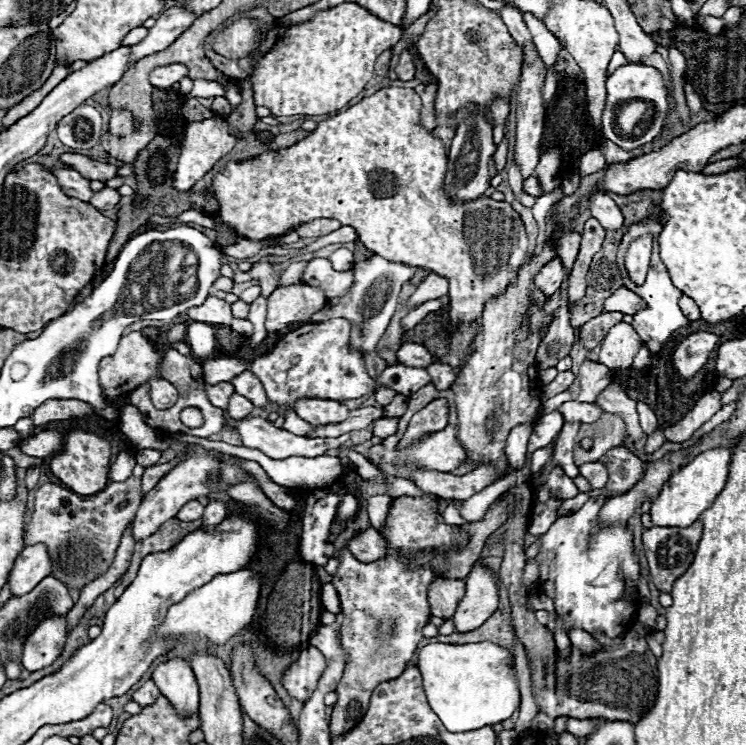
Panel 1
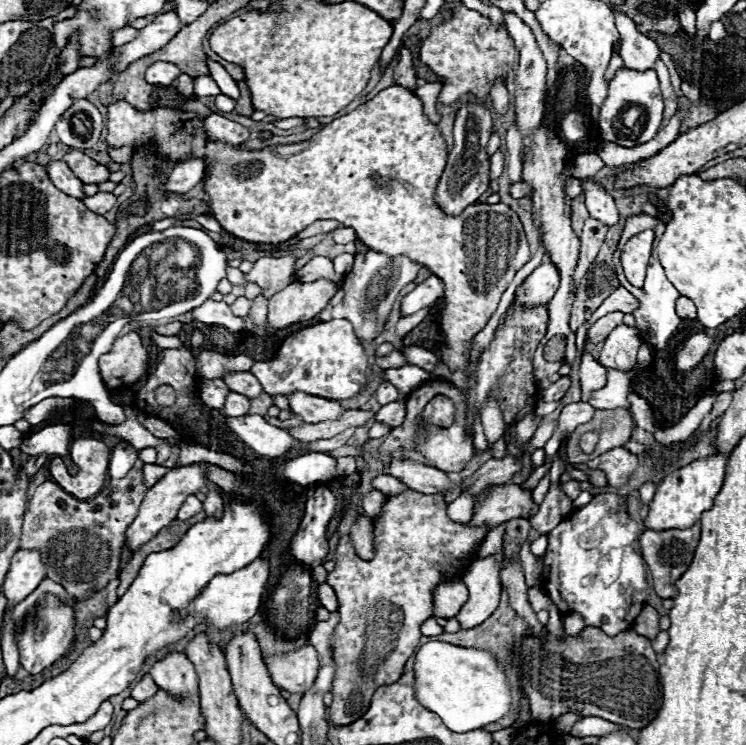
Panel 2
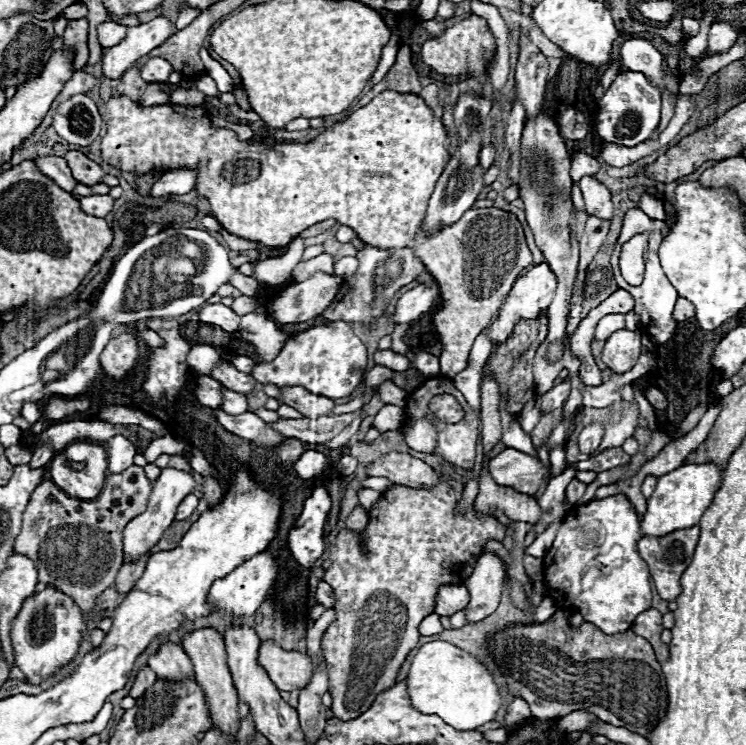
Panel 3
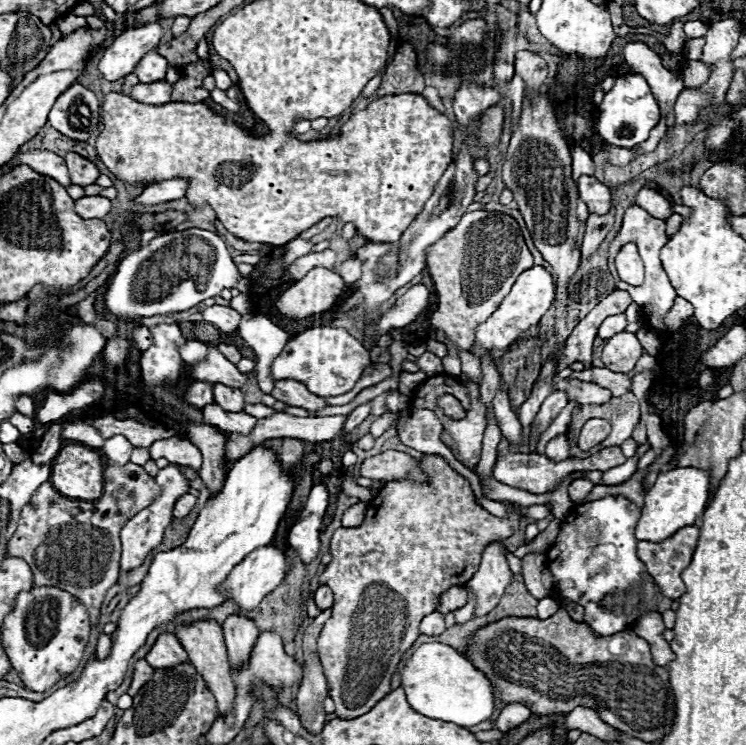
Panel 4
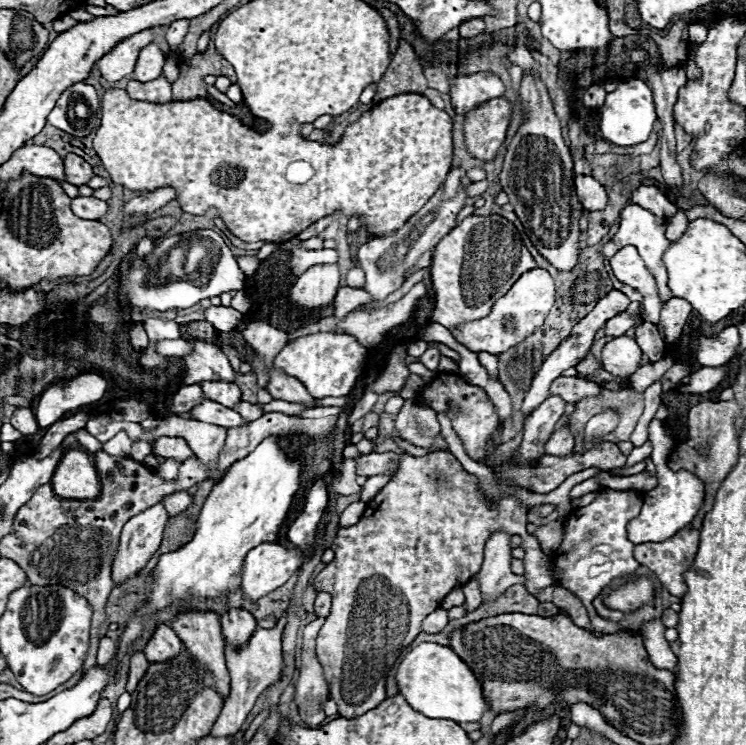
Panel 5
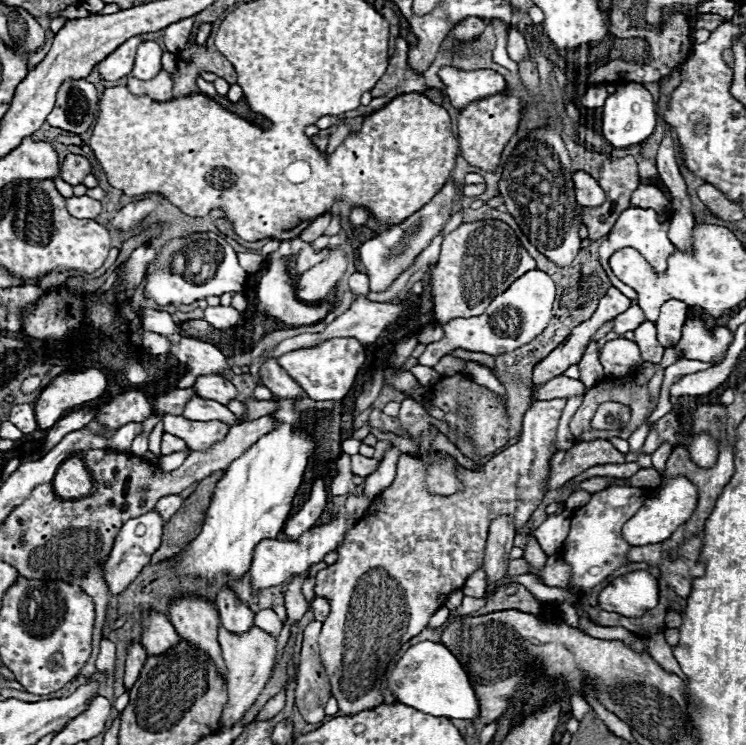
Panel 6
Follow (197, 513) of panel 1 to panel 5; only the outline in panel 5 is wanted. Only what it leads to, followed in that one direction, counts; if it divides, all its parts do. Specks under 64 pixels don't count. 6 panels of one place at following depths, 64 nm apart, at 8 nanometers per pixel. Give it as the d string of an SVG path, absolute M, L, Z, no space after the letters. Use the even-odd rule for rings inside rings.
M174 492L174 494L170 494L170 496L164 498L164 506L166 506L166 512L170 516L178 516L190 504L192 504L192 496L188 492Z

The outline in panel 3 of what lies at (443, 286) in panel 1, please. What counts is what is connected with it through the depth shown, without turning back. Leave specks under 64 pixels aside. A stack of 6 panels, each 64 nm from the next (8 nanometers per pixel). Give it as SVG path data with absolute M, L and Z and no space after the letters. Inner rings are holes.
M432 282L430 286L420 284L420 286L408 290L398 300L398 306L396 306L396 312L394 312L392 320L396 324L406 324L406 322L412 322L412 320L420 318L424 312L430 310L436 296L440 296L440 288L438 288L436 282Z

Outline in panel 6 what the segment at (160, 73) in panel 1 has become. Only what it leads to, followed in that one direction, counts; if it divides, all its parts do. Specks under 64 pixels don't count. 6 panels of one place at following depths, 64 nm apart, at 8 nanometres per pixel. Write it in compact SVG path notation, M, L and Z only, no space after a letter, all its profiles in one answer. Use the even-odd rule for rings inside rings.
M144 42L142 46L138 46L138 54L136 54L132 74L140 80L154 78L162 68L160 58L162 58L162 48L156 42Z

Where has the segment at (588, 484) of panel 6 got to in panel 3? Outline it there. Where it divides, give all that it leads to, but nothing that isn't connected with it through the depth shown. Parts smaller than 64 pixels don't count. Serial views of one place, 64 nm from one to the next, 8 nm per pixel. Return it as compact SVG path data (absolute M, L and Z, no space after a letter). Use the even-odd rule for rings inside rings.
M578 480L570 482L568 488L566 488L566 498L568 498L568 502L570 502L570 504L576 504L576 502L582 498L584 490L586 490L586 484L582 484L582 482L578 482Z

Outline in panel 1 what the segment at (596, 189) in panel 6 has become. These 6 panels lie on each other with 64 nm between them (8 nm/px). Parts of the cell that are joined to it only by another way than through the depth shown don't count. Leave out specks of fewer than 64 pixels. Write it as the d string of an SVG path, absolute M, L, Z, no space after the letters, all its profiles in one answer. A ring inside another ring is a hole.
M594 192L590 196L590 212L592 216L606 228L606 230L620 230L624 224L624 216L616 202L604 194L604 192Z

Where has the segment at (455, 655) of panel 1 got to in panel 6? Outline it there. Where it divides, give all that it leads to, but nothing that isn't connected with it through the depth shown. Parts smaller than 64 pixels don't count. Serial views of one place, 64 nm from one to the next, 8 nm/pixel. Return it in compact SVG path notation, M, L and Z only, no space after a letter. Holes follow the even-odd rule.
M418 642L408 648L408 652L400 658L396 668L388 678L390 690L394 692L396 700L412 706L430 716L444 716L444 718L458 718L458 720L476 720L480 706L476 692L470 684L470 678L458 658L442 644L436 642Z

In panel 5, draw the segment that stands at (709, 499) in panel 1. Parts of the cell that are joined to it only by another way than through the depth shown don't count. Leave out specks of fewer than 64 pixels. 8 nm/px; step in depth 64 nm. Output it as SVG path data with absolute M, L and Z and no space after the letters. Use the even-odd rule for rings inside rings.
M652 418L650 426L648 426L648 434L650 434L650 442L652 442L652 462L656 464L656 476L658 476L658 486L648 490L644 496L644 506L638 518L634 518L634 522L630 522L628 526L628 538L634 544L642 544L642 542L664 542L670 536L674 536L678 530L690 526L690 522L694 520L694 516L698 514L698 510L702 508L704 502L704 482L688 472L688 470L678 470L672 472L666 466L668 454L674 448L674 440L664 432L662 428L662 420Z

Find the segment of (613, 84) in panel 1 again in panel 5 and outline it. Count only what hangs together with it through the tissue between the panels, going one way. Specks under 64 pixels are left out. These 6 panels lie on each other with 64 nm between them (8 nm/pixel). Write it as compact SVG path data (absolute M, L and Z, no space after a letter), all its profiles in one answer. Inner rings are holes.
M626 78L620 80L616 90L610 92L606 96L602 110L602 118L600 118L600 132L604 136L604 140L628 148L634 144L640 144L644 140L648 140L654 124L656 124L656 110L654 110L654 100L652 100L652 90L648 88L648 84L640 78Z

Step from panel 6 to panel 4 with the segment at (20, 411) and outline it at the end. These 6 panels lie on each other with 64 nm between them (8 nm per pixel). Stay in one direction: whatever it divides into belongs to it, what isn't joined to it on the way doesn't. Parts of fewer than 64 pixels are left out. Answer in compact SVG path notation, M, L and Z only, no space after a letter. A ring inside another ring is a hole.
M14 414L12 418L10 418L10 422L22 432L22 434L28 434L28 432L32 432L34 430L34 420L30 420L30 418L26 418L24 414Z

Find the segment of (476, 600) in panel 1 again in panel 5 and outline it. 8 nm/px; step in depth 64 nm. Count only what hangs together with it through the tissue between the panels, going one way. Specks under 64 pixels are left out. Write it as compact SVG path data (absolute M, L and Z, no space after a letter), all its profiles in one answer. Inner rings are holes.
M496 532L486 542L484 564L476 576L484 604L494 602L512 584L524 582L524 576L516 576L510 570L510 560L512 560L510 552L512 552L510 536L506 532Z

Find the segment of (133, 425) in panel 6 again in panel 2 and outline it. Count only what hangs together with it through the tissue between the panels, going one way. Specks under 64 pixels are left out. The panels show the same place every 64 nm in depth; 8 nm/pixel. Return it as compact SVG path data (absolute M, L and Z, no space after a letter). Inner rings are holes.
M120 442L110 458L110 466L108 466L110 478L124 478L132 470L136 458L138 458L138 450L134 450L128 442Z

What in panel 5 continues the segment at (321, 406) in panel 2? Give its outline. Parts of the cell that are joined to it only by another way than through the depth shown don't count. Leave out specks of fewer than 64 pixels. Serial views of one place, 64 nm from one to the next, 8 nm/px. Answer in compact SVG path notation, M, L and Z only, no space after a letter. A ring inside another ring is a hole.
M274 368L270 370L268 392L276 400L286 400L286 402L308 404L308 406L318 402L314 396L310 396L310 392L306 390L306 386L302 386L302 382L298 382L296 378L290 378L286 374L278 374L278 370L274 370Z

